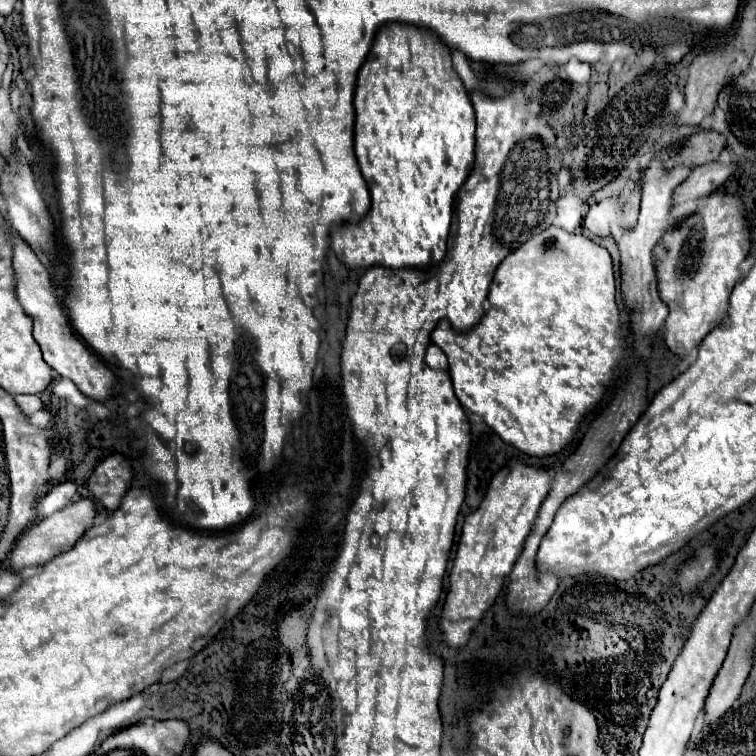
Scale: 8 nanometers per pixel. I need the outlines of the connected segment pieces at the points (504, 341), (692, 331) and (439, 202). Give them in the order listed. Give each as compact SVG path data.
M550 226L544 232L534 234L520 248L516 248L512 254L508 254L504 262L500 262L500 266L496 268L492 286L490 286L490 308L484 314L484 318L474 328L470 328L470 332L458 332L458 334L450 326L448 320L440 320L432 332L432 344L440 346L442 352L448 356L448 374L450 374L458 402L466 410L478 414L504 442L516 446L518 450L522 450L530 456L542 458L542 456L554 456L558 452L562 452L562 448L572 442L584 416L588 412L594 412L606 400L608 388L614 386L612 382L616 380L618 366L624 358L624 340L622 340L624 338L624 322L620 318L622 316L620 316L620 310L616 306L616 278L614 278L612 258L608 254L608 250L594 244L586 236L570 234L562 228Z
M712 192L708 198L704 198L704 200L700 202L700 206L698 206L698 210L696 210L694 214L690 214L688 218L684 218L684 222L678 224L678 226L674 228L674 232L668 230L668 232L662 236L660 244L654 248L654 262L656 262L658 294L660 294L662 302L668 306L668 318L666 318L666 322L664 322L664 342L666 342L666 346L668 346L670 352L674 352L674 354L678 354L678 356L688 356L690 350L696 348L696 346L704 340L704 336L712 330L712 324L716 324L716 322L720 322L720 320L724 318L724 314L726 314L726 310L728 310L728 298L730 298L730 292L732 292L734 284L742 278L742 274L740 274L740 264L744 262L744 258L748 256L748 252L750 252L750 224L748 224L748 218L746 218L744 202L742 202L738 196L734 196L734 194Z
M384 24L378 30L358 70L354 92L354 150L372 204L358 224L346 222L330 230L330 248L348 268L370 268L376 264L396 270L406 266L430 268L446 254L454 194L474 164L474 108L468 90L452 68L450 48L434 32L412 24Z

